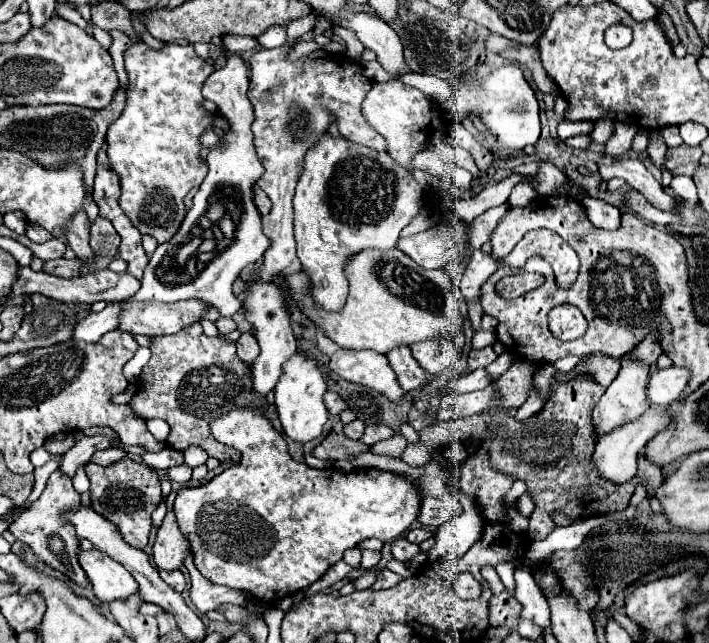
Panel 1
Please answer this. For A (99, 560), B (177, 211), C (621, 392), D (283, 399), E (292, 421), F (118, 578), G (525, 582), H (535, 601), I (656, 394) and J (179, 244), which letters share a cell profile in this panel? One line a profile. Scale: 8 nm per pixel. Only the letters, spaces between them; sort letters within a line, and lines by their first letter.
A F
B
C
D E
G H
I
J

